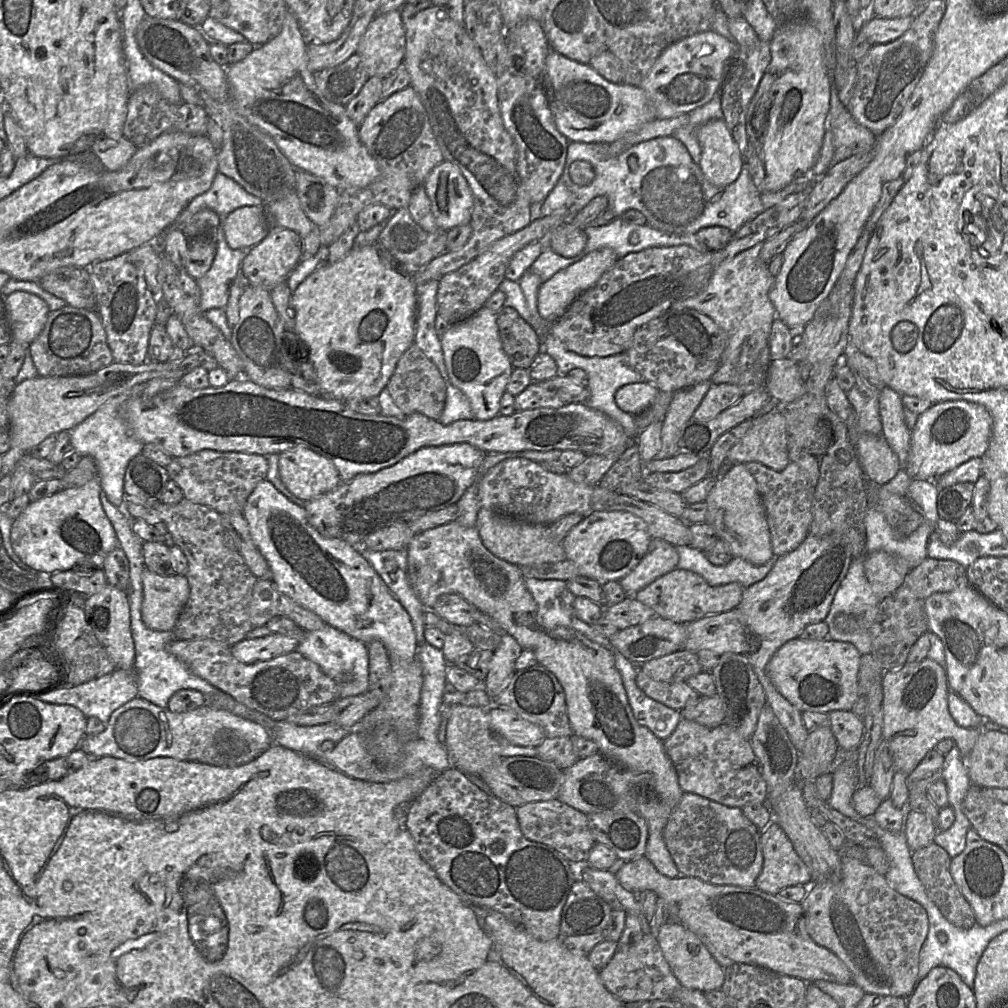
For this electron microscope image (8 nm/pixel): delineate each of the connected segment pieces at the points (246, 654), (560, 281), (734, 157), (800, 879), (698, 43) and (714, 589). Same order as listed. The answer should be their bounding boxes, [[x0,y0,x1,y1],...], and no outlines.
[[231,628,305,663],[537,247,619,323],[696,119,744,187],[756,822,813,895],[638,31,738,119],[633,568,745,624]]

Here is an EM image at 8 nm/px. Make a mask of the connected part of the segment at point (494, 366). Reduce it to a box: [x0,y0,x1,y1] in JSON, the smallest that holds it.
[441,307,513,420]

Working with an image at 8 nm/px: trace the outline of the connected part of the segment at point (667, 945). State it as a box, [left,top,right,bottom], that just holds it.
[656,923,725,992]

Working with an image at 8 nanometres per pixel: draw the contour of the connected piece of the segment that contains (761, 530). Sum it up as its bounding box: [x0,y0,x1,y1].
[705,464,773,565]

